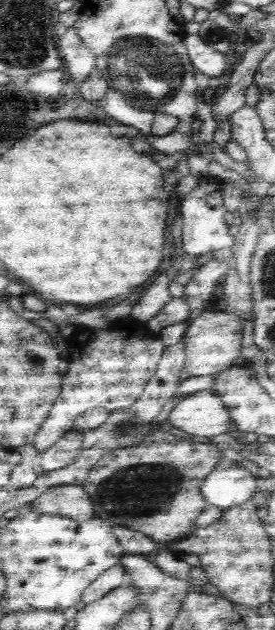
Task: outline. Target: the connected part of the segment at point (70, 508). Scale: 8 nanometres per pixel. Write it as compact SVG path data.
M79 485L55 486L45 490L32 501L31 507L39 513L51 513L87 521L96 517L89 494Z

